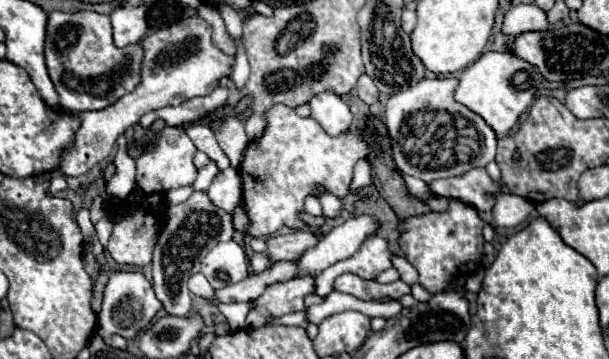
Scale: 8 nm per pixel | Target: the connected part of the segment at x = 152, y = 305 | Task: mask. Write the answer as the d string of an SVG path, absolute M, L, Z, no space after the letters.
M107 270L109 274L109 282L105 286L105 296L103 296L103 306L101 306L101 312L97 314L97 326L95 326L95 332L103 338L103 340L109 340L111 336L119 334L123 336L125 340L133 340L137 336L139 330L143 330L151 320L153 316L161 310L161 302L155 298L155 292L151 288L151 282L147 282L147 278L141 274L141 272L111 272Z

